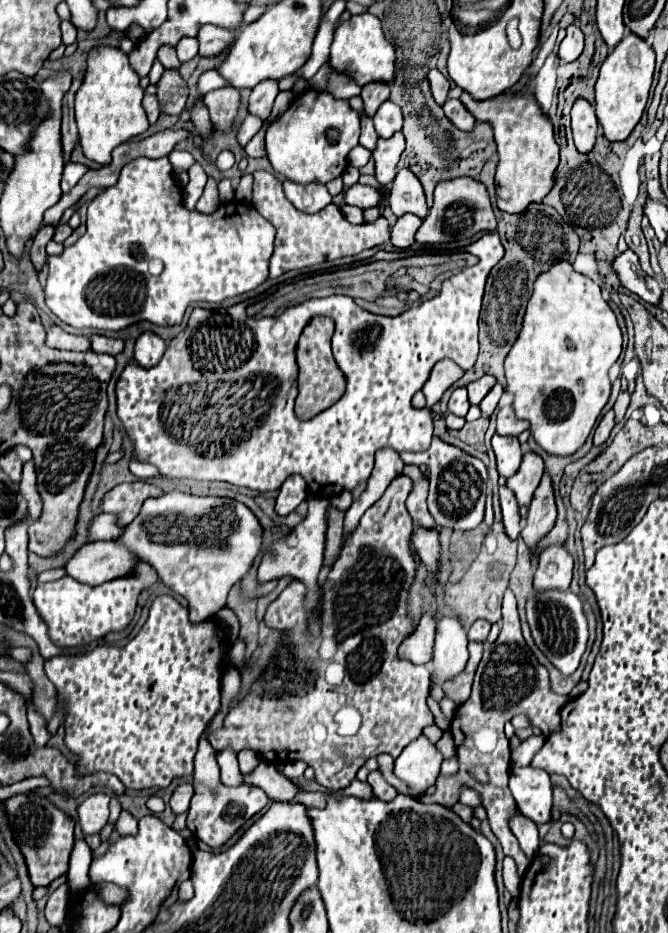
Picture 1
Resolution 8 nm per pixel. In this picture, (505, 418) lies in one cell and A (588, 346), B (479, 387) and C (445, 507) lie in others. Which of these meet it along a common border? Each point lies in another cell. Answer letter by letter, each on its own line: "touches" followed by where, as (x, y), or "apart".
A: touches (520, 418)
B: apart
C: apart

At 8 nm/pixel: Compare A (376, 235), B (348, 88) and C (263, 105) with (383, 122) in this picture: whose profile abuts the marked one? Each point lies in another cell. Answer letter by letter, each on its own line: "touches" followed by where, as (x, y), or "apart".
A: apart
B: apart
C: apart

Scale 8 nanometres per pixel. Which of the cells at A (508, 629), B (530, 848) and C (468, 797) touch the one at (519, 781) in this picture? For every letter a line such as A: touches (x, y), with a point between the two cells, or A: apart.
A: touches (511, 791)
B: touches (528, 817)
C: apart

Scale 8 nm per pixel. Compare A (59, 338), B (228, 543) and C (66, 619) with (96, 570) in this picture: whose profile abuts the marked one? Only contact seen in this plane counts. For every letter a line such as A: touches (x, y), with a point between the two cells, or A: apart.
A: apart
B: touches (127, 548)
C: touches (104, 581)

